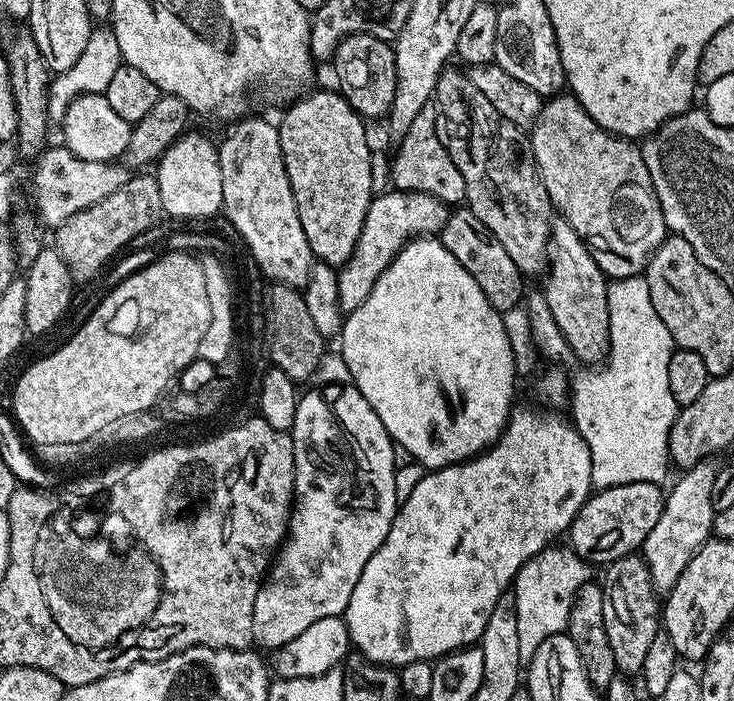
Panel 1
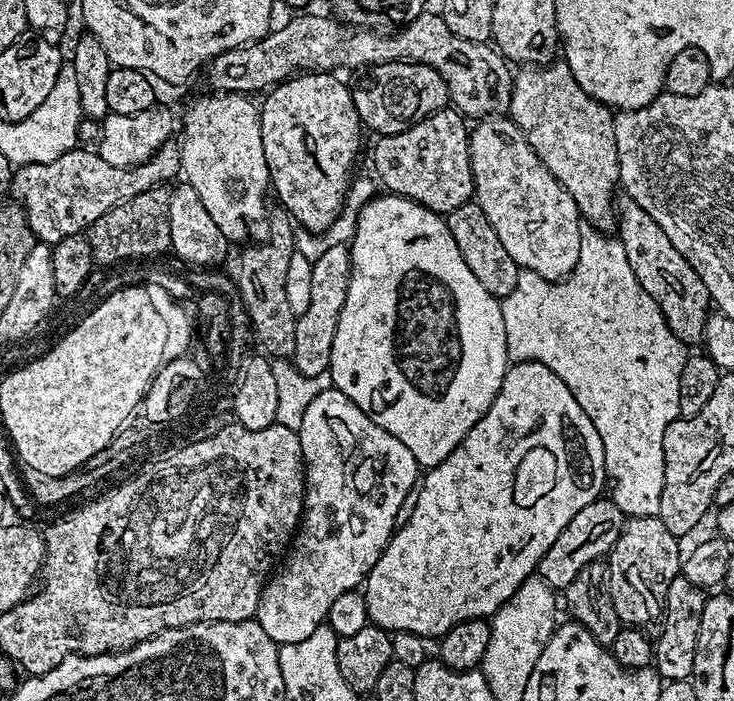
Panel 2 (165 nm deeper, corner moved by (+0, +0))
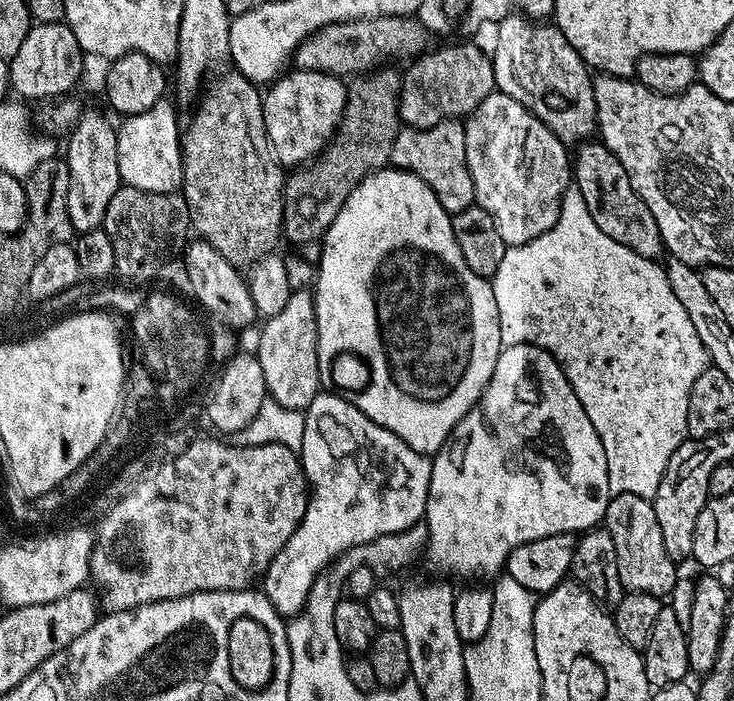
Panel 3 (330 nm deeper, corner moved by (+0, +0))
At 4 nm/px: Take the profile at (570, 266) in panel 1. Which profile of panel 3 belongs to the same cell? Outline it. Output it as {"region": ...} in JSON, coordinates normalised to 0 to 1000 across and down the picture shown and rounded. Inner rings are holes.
{"region":[[[681,130],[665,136],[631,173],[635,191],[635,231],[640,237],[640,254],[646,254],[649,291],[673,311],[678,334],[684,334],[688,351],[715,348],[733,334],[749,328],[760,317],[763,284],[782,257],[782,240],[777,233],[775,213],[730,167],[717,157],[711,146]]]}

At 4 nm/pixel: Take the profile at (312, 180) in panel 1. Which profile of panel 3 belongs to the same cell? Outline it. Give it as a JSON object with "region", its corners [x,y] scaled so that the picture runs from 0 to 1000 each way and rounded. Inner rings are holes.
{"region":[[[398,100],[394,108],[383,107],[358,133],[365,204],[369,205],[372,218],[383,235],[407,235],[429,224],[441,207],[451,201],[452,190],[463,178],[473,138],[474,128],[465,110],[451,108],[447,103],[407,100]]]}

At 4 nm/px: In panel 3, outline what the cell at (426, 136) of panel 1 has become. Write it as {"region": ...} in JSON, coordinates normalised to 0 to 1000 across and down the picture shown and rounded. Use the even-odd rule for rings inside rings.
{"region":[[[625,170],[604,171],[584,183],[546,181],[537,197],[531,234],[548,245],[575,254],[575,260],[591,271],[599,292],[613,305],[649,291],[646,254],[640,254],[640,237],[635,231],[635,191]]]}

